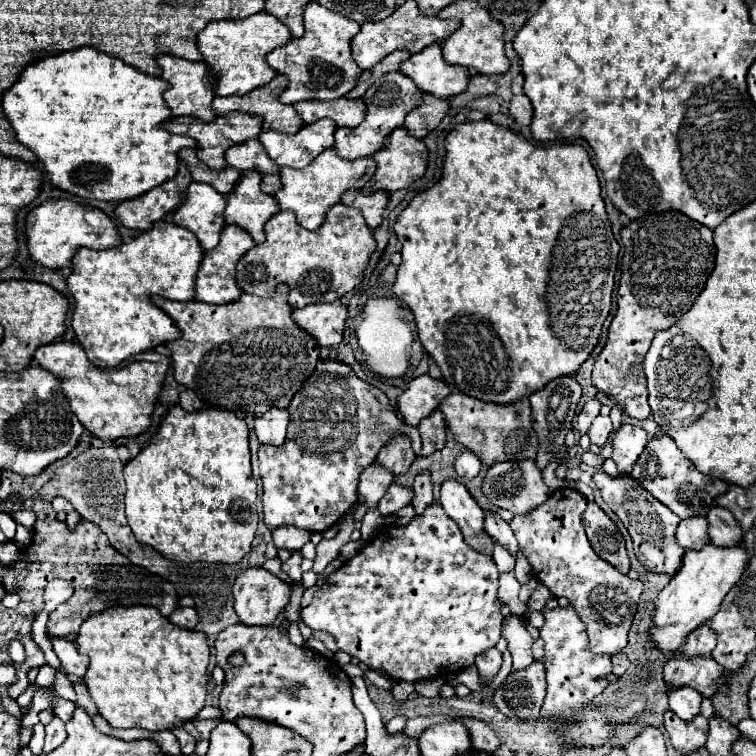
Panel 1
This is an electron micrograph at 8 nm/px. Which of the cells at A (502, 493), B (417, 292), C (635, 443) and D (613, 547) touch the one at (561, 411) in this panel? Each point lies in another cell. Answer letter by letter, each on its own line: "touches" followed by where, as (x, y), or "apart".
A: touches (536, 465)
B: touches (549, 382)
C: apart
D: apart

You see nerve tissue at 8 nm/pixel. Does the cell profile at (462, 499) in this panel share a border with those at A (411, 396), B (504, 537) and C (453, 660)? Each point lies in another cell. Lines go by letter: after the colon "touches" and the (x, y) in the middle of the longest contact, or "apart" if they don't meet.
A: apart
B: touches (485, 530)
C: touches (461, 533)

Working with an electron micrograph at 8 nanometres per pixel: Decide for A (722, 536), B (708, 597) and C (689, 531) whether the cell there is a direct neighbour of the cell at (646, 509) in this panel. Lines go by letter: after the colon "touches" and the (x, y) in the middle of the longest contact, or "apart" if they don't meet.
A: apart
B: touches (680, 565)
C: touches (676, 537)

